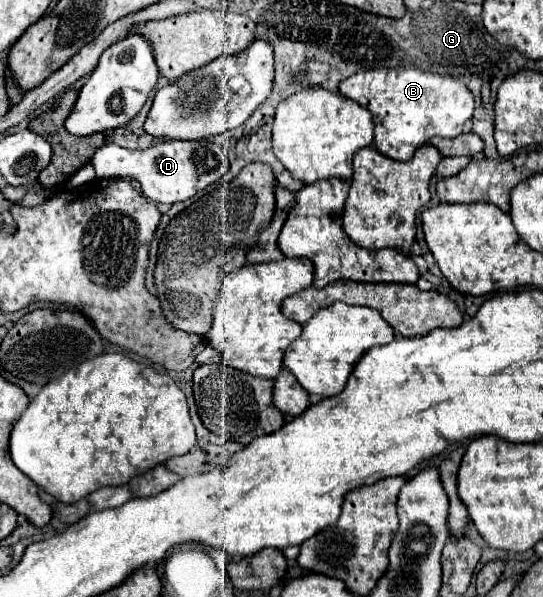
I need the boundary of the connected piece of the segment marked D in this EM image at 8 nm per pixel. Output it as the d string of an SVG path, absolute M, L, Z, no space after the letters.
M161 141L149 149L133 151L107 143L99 147L91 159L99 179L137 179L143 195L155 203L177 203L193 197L197 191L215 183L229 169L227 153L213 141Z

